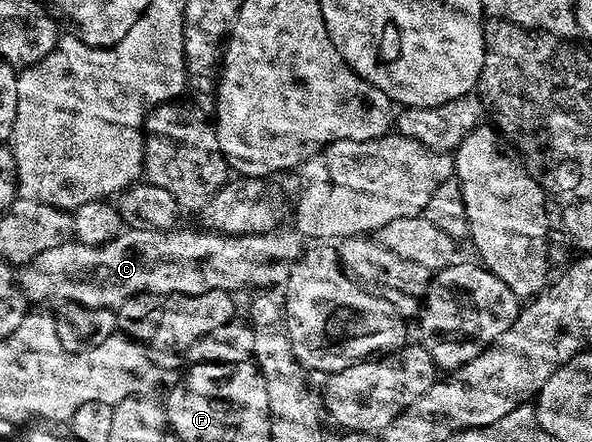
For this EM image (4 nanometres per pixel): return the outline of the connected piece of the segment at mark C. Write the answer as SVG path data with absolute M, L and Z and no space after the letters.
M279 228L267 234L217 234L215 230L132 230L123 229L116 240L108 240L108 244L93 246L80 244L73 240L59 244L56 248L48 248L48 252L40 252L31 262L17 271L18 287L31 303L34 302L75 302L88 308L108 308L114 310L128 296L136 296L140 292L152 292L169 296L171 294L199 294L213 290L265 291L267 288L281 287L288 280L292 268L302 255L304 242L293 229Z

